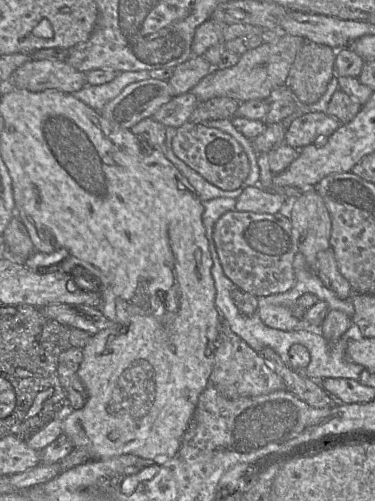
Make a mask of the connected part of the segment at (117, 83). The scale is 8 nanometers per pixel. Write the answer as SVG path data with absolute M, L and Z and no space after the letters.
M148 70L121 72L111 82L101 85L87 84L72 95L99 112L106 103L116 98L126 86L149 78L151 76Z

